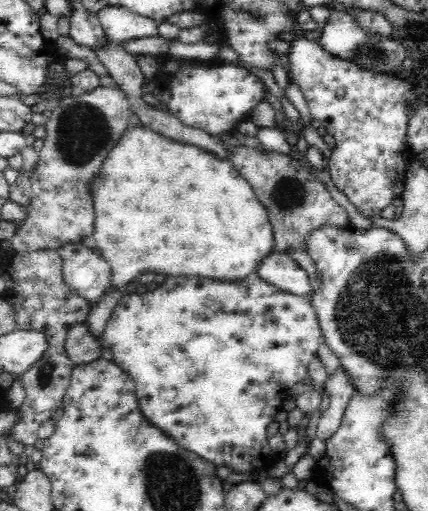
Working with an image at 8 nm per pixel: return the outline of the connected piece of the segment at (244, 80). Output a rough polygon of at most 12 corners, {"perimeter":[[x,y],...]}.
{"perimeter":[[234,62],[158,76],[169,113],[214,137],[270,93]]}

